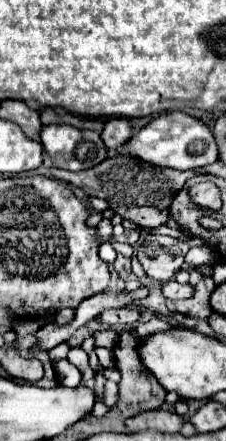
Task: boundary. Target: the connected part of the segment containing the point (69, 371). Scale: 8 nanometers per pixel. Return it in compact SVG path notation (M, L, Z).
M61 359L55 363L55 373L57 373L59 381L67 387L77 387L81 383L81 377L83 377L81 371L75 365L71 365L67 359Z

